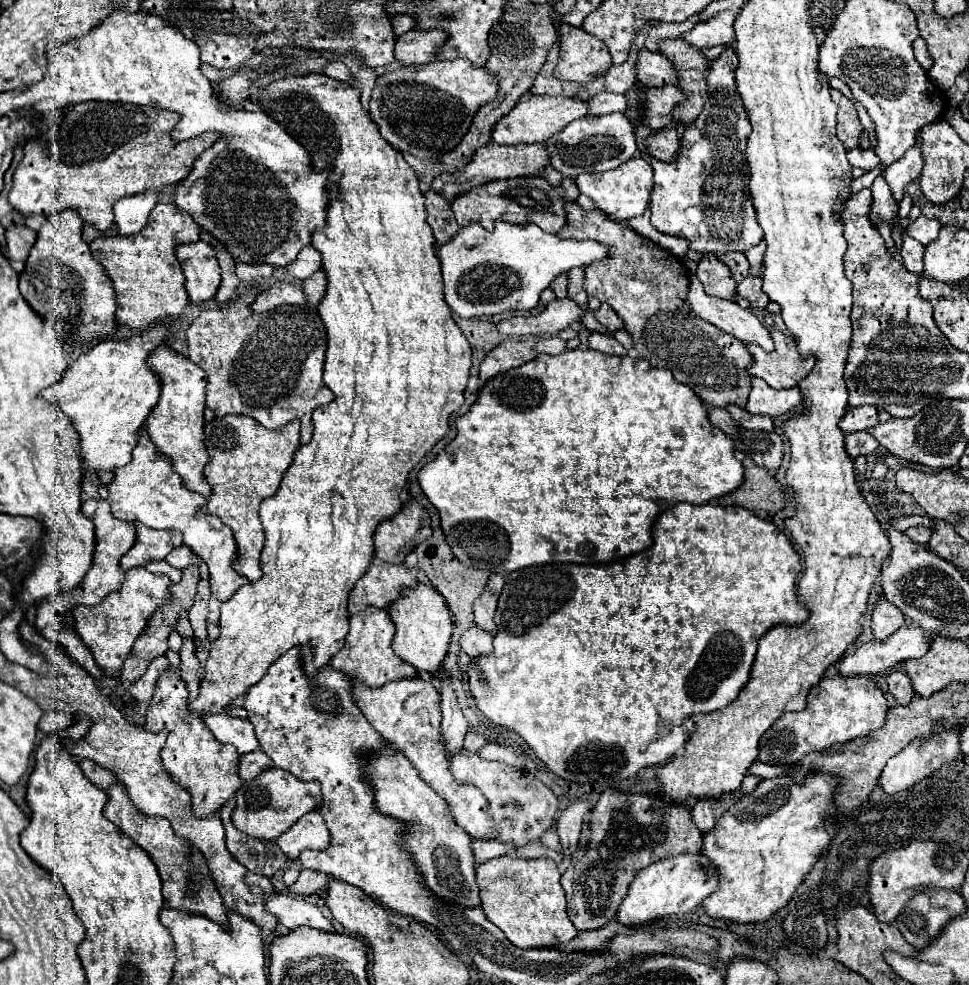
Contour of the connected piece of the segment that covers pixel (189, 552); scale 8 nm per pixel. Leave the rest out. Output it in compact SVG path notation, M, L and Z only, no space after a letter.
M180 546L180 548L174 548L168 556L166 556L166 562L176 566L176 568L188 568L188 566L196 566L200 570L200 576L208 576L208 568L206 568L206 562L194 554L192 548L188 546Z

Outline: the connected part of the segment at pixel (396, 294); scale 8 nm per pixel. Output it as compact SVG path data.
M304 74L304 76L284 76L282 80L276 80L260 90L258 102L262 104L262 110L280 124L292 138L296 138L298 144L306 148L306 152L312 158L312 170L326 170L332 176L338 176L336 182L328 184L328 196L332 198L328 202L328 214L326 214L326 226L316 228L312 234L312 246L322 254L322 270L326 274L328 286L322 302L318 304L318 314L326 326L328 336L328 348L326 348L326 362L324 362L324 382L334 392L334 400L326 406L318 406L312 412L314 432L312 442L306 446L300 446L294 454L294 464L284 472L284 478L276 490L274 496L266 498L260 504L260 520L266 532L266 546L261 552L261 567L263 575L256 582L248 582L242 586L224 606L220 606L220 636L212 640L209 648L209 658L204 664L204 678L200 682L200 694L196 700L190 702L190 710L200 714L206 712L224 712L228 704L238 704L244 700L244 694L250 686L254 686L270 668L274 660L278 660L288 648L300 646L302 648L302 664L308 674L316 674L316 670L330 662L332 654L340 652L344 646L344 636L348 634L348 618L344 614L346 610L346 596L348 590L356 584L356 580L364 574L364 570L372 562L374 554L374 530L388 518L400 512L400 492L406 484L408 472L424 458L434 444L446 436L448 432L448 418L452 412L456 412L464 404L464 388L468 382L468 370L470 370L470 342L462 334L462 330L456 326L452 318L452 310L448 310L444 298L442 298L442 274L440 274L440 260L436 256L436 238L426 222L426 206L424 196L420 192L418 174L410 168L410 164L404 160L404 156L388 146L384 138L380 138L380 132L376 128L376 122L370 118L370 114L360 104L360 90L332 80L324 74Z

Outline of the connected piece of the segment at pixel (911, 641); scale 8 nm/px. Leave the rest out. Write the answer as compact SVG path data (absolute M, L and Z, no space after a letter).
M902 626L900 630L896 630L890 638L886 640L870 640L866 644L862 644L858 650L854 652L848 652L846 656L842 656L836 664L838 668L838 674L840 676L876 676L876 674L882 674L882 672L888 672L892 670L894 666L898 666L900 662L908 660L908 658L920 658L926 654L930 642L932 642L932 632L924 632L924 630L918 630L916 626L908 628L908 626Z

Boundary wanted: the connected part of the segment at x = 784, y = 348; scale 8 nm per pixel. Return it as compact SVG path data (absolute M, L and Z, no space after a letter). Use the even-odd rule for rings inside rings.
M772 330L772 340L776 348L772 352L762 350L756 344L746 344L752 354L752 364L748 366L750 376L760 376L772 388L792 388L804 380L814 368L814 358L802 358L796 352L792 336Z

